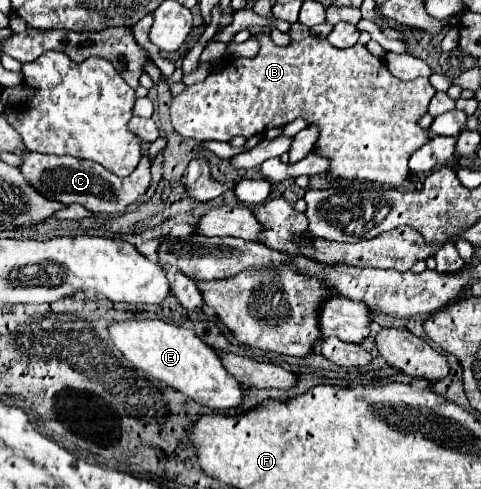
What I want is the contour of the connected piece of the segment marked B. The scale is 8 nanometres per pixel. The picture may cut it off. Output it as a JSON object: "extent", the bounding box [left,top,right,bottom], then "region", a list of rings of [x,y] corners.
{"extent":[170,33,436,187],"region":[[[262,33],[262,35],[256,35],[258,41],[260,41],[260,53],[254,57],[254,59],[228,59],[222,73],[210,73],[202,83],[196,83],[196,85],[186,85],[184,91],[180,95],[176,95],[170,103],[170,117],[172,117],[172,127],[176,129],[176,133],[180,133],[182,137],[192,137],[192,139],[198,139],[198,141],[230,141],[234,135],[242,135],[242,137],[252,137],[252,135],[258,135],[262,131],[268,131],[272,127],[284,127],[288,125],[290,121],[294,121],[296,117],[304,117],[310,125],[318,125],[320,127],[320,139],[316,143],[316,153],[324,155],[330,159],[330,173],[334,177],[340,177],[340,179],[356,179],[356,181],[374,181],[374,183],[380,183],[380,185],[388,185],[388,187],[400,187],[406,179],[408,179],[408,157],[418,149],[422,147],[426,141],[428,141],[428,133],[416,123],[420,119],[420,115],[424,115],[428,111],[428,103],[432,99],[432,95],[436,93],[436,89],[432,87],[430,79],[414,79],[414,81],[402,81],[402,79],[396,79],[388,67],[384,65],[384,61],[376,59],[374,55],[368,53],[368,49],[364,45],[354,45],[350,49],[334,49],[326,39],[316,39],[316,37],[308,37],[300,43],[290,43],[288,47],[278,47],[272,43],[270,35]]]}

